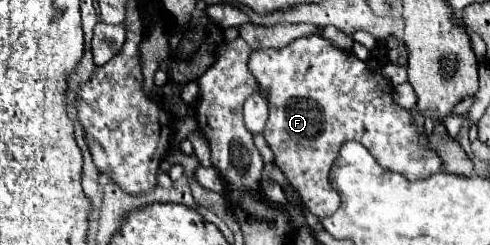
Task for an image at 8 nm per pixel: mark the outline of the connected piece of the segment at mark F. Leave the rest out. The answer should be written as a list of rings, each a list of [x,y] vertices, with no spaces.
[[[320,30],[310,36],[296,38],[292,44],[280,50],[252,50],[248,58],[248,70],[258,84],[258,92],[268,98],[268,124],[264,138],[276,156],[274,162],[314,216],[324,218],[334,214],[340,206],[338,194],[328,184],[328,172],[334,158],[338,156],[340,146],[348,140],[366,146],[384,170],[402,174],[410,182],[416,178],[424,180],[440,172],[440,158],[420,144],[418,132],[410,122],[410,112],[394,102],[392,84],[388,86],[388,80],[380,72],[370,70],[350,50],[342,52],[336,48],[330,40],[324,38]]]

